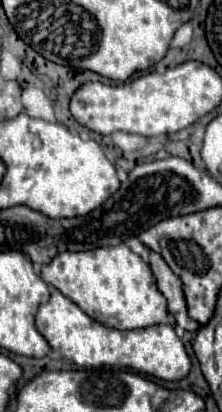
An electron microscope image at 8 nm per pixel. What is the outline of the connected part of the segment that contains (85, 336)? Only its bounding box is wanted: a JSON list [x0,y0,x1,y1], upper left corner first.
[36,289,190,381]

